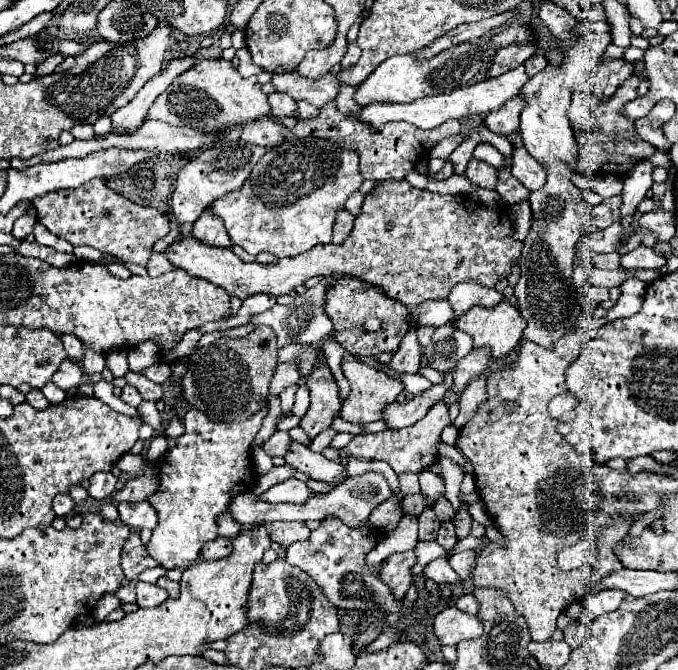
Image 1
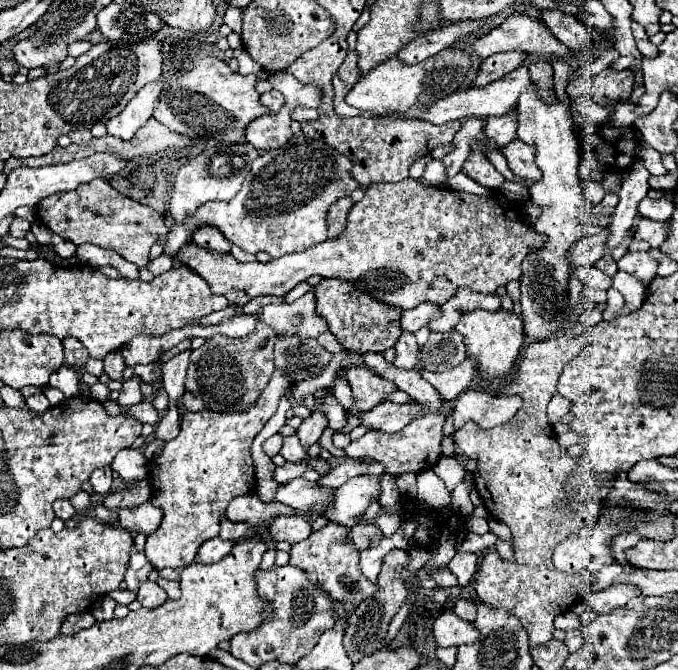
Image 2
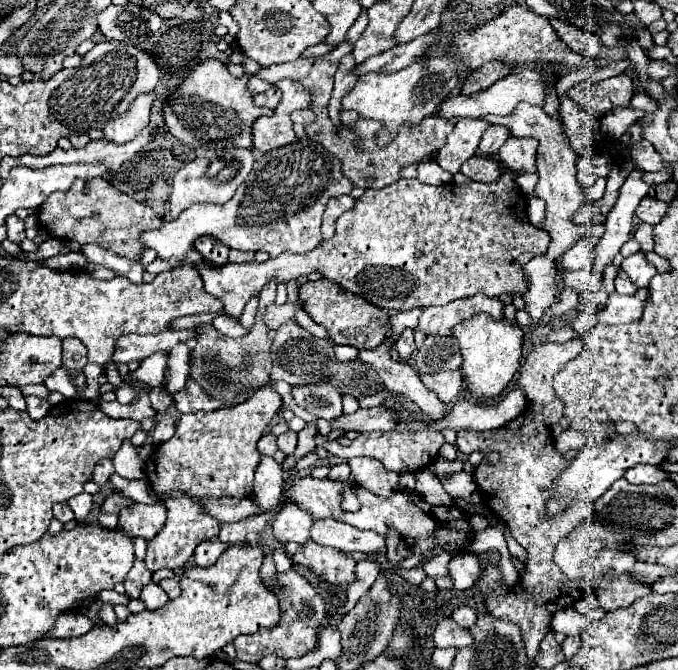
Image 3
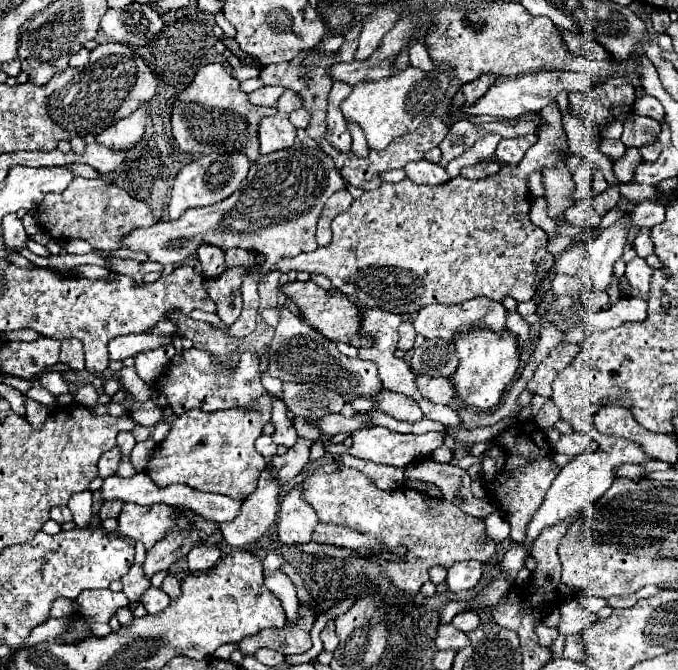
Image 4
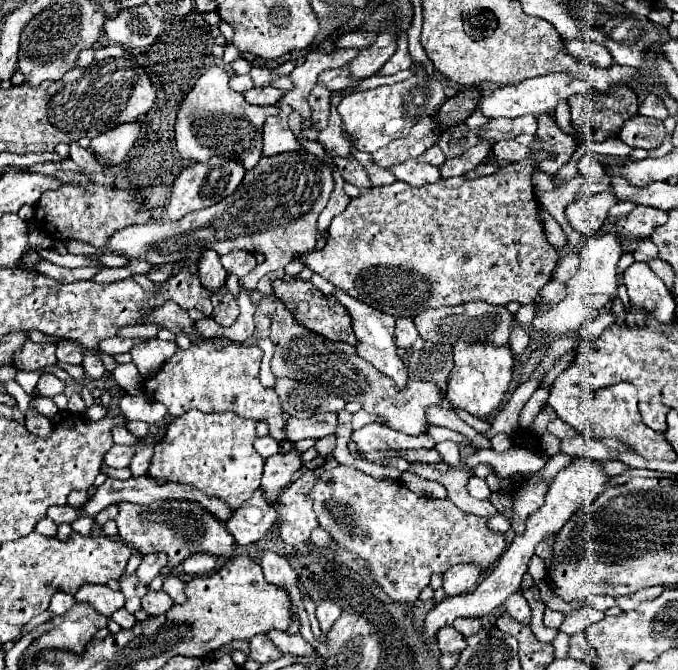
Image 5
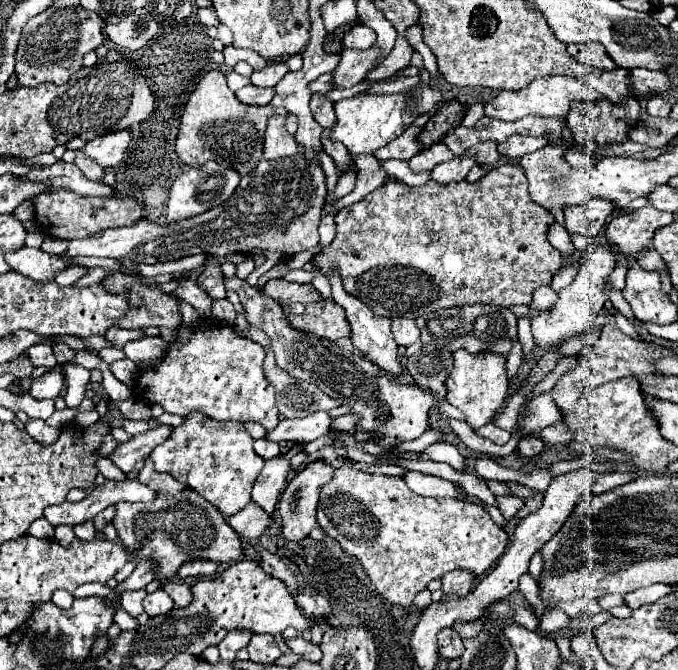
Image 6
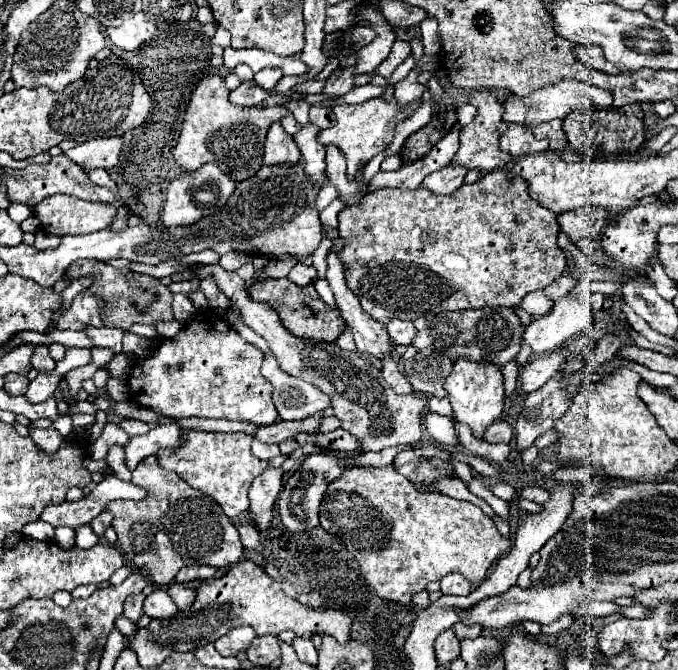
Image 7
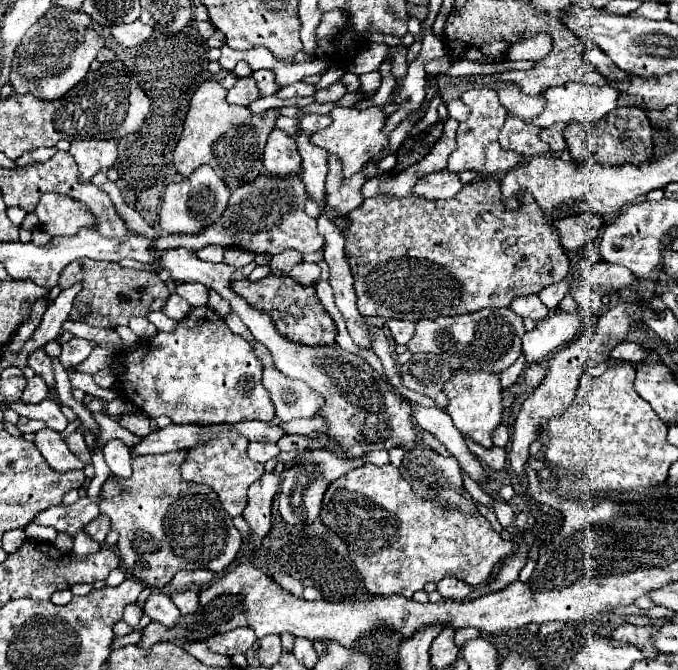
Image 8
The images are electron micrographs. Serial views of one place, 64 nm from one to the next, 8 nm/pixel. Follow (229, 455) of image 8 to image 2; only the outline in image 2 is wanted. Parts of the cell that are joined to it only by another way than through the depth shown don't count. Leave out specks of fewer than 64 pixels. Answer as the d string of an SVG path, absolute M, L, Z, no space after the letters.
M280 368L272 372L266 390L248 412L220 414L210 410L186 412L180 434L166 442L162 454L148 462L148 480L152 484L150 502L164 510L162 524L146 540L144 554L154 568L186 568L194 562L200 544L219 535L220 518L228 500L254 492L254 462L250 446L264 424L274 416L280 398L292 378Z

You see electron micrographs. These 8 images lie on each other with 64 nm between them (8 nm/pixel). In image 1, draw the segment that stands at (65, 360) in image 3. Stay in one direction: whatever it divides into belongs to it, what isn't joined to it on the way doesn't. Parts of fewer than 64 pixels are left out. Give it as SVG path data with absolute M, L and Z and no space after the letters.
M62 334L60 338L62 338L62 342L64 342L64 348L66 348L66 352L68 352L68 358L76 360L78 364L82 364L82 358L84 358L82 342L80 342L76 336L72 336L72 334Z

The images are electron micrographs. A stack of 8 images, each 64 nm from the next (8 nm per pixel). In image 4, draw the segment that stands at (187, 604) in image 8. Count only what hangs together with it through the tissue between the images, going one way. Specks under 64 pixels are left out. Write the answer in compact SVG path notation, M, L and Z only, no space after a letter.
M166 576L162 582L162 590L170 596L170 600L176 600L180 596L180 580L176 576Z

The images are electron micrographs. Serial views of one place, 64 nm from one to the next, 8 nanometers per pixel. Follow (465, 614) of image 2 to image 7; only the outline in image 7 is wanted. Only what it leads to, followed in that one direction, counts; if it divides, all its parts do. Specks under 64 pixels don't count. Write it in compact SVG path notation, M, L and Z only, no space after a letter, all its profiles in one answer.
M458 622L458 624L454 624L452 626L452 630L456 632L456 636L460 638L460 640L464 640L464 638L476 638L476 636L480 636L480 632L482 632L482 626L480 624L472 624L472 626L466 626L466 624L462 624L462 622Z

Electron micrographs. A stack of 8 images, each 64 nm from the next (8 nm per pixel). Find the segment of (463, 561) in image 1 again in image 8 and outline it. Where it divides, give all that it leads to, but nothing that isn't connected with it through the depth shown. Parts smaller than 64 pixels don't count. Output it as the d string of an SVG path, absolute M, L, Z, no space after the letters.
M450 576L450 578L444 578L444 580L438 582L438 592L440 592L444 598L448 598L448 600L462 602L462 600L472 592L472 588L470 588L468 584L464 584L464 582L460 582L458 578Z

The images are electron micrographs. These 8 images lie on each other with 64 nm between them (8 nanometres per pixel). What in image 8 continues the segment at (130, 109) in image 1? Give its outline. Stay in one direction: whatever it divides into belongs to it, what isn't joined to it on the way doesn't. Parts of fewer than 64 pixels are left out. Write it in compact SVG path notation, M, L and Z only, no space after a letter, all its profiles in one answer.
M80 140L72 142L70 154L80 168L82 178L90 182L98 170L114 166L118 158L118 144L116 140Z

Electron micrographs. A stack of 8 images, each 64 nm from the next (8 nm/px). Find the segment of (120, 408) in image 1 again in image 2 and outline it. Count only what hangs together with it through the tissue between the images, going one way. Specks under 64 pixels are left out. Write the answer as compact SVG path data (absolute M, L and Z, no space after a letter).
M97 382L90 388L90 396L94 398L94 400L98 400L99 402L105 402L109 400L110 390L101 382Z

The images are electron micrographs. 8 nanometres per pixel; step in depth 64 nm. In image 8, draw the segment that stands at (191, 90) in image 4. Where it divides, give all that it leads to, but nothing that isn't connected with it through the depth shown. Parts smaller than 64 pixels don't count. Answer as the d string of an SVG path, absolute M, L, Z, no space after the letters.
M206 80L196 88L184 120L182 136L174 150L174 164L184 178L188 178L198 166L208 164L234 190L246 182L252 182L262 172L266 138L274 130L276 118L294 118L296 108L272 108L262 114L254 114L246 106L230 106L226 102L226 92L228 90L216 80Z

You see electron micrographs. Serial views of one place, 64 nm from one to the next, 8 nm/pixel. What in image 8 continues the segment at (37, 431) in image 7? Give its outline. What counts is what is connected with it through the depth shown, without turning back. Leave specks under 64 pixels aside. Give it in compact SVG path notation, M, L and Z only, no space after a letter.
M48 428L34 434L34 444L42 452L42 456L48 460L48 464L56 472L68 472L68 470L80 470L84 468L82 460L78 460L62 440L58 432L52 432Z

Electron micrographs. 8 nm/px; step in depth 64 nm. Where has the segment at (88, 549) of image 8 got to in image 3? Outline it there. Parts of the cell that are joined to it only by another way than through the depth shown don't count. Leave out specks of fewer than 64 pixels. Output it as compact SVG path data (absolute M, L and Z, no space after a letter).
M82 492L78 496L72 496L72 500L68 500L68 504L74 510L76 520L84 520L90 514L90 508L92 508L92 496Z

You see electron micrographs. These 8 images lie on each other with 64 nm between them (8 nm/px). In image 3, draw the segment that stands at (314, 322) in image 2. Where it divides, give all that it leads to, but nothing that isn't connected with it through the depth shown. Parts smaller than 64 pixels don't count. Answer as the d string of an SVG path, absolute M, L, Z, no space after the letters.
M300 300L293 304L289 302L286 302L284 305L272 304L272 308L268 306L265 310L264 323L273 330L278 330L288 320L296 321L295 313L297 308L302 308Z

